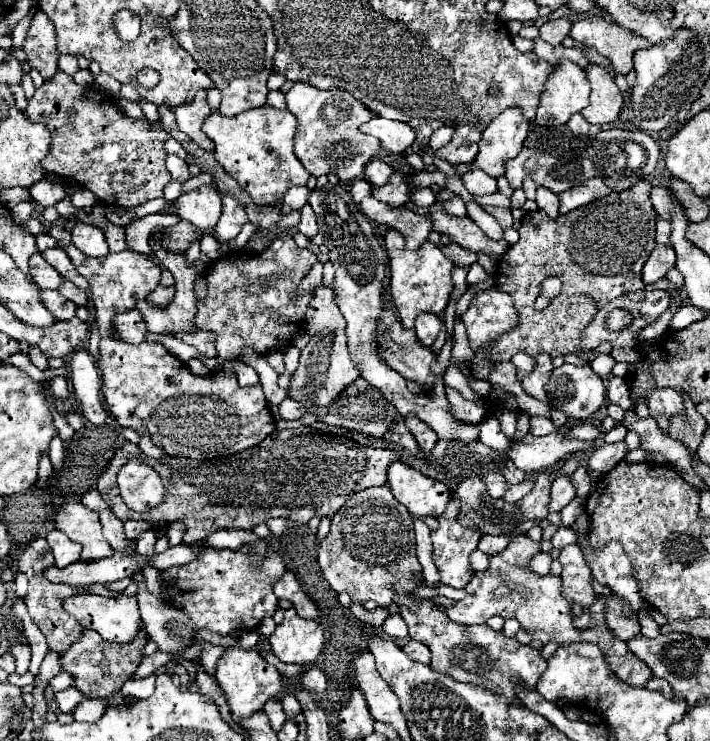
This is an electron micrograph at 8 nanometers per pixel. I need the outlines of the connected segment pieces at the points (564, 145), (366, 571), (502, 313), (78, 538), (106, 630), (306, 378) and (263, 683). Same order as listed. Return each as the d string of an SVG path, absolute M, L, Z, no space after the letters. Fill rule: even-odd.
M566 125L562 127L536 127L528 133L522 151L518 157L506 161L506 179L512 189L522 187L522 181L532 177L538 187L548 187L554 193L562 193L580 185L586 179L598 177L612 187L612 191L626 191L638 179L648 179L652 185L662 185L666 181L666 167L660 165L660 147L658 143L640 131L628 129L608 129L600 131L594 137L578 137L570 133ZM534 157L538 167L528 171L524 165Z
M386 485L370 487L348 497L342 509L332 517L330 535L320 543L318 563L336 593L348 593L354 603L376 601L380 607L394 603L394 597L410 595L422 587L422 565L416 557L416 539L412 527L412 515L394 499Z
M492 287L476 293L468 311L460 319L466 325L470 347L476 351L478 347L490 345L498 335L504 333L504 329L512 329L518 323L518 313L512 299Z
M70 501L60 507L52 517L54 529L66 533L72 541L82 545L82 561L110 557L114 549L102 537L102 527L98 521L98 513L90 511L78 501Z
M76 595L64 601L64 609L72 613L86 629L94 629L100 633L106 641L114 643L130 643L134 641L136 633L142 629L142 619L140 619L140 609L136 595L122 595L122 597L102 597L102 595Z
M344 331L316 333L310 337L308 345L302 349L300 365L292 377L292 385L290 385L288 395L292 399L298 399L304 405L312 407L312 405L316 405L316 401L334 401L336 395L346 385L350 385L356 377L360 377L360 372L350 357Z
M230 647L224 655L222 661L218 661L218 669L216 669L216 681L220 685L220 689L224 691L226 699L228 699L228 707L232 713L232 719L240 725L242 719L252 717L254 713L264 709L264 703L272 697L278 697L282 693L284 679L278 673L276 667L268 665L254 649L250 651L242 651L236 647Z

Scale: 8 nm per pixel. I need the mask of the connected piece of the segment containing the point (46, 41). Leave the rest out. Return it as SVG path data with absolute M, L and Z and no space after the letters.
M41 10L33 16L23 51L28 63L36 67L44 79L54 77L58 71L58 49L56 49L56 31L48 16Z

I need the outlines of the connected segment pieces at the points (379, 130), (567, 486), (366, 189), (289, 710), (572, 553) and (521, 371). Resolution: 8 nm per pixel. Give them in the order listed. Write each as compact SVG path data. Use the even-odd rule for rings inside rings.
M374 117L372 121L364 123L362 133L376 137L384 145L384 149L390 151L392 155L404 153L414 143L414 131L410 125L390 121L384 117Z
M558 475L552 483L552 501L550 501L548 509L560 511L572 499L576 499L576 485L572 483L572 475Z
M354 181L350 193L352 193L352 199L354 199L356 203L360 203L364 197L370 195L370 183L368 183L368 181Z
M284 695L282 697L282 709L284 709L284 713L286 713L288 719L294 719L302 711L300 701L294 695Z
M568 545L560 551L560 563L562 563L562 595L588 609L592 603L594 603L594 591L592 591L592 585L590 585L590 579L592 579L592 571L590 567L586 565L586 559L584 559L584 553L580 551L578 545Z
M518 353L518 355L514 355L510 361L512 361L514 367L516 367L516 377L518 377L518 381L522 381L522 377L530 375L532 369L534 369L534 365L536 365L536 361L534 361L530 355L526 355L526 353Z

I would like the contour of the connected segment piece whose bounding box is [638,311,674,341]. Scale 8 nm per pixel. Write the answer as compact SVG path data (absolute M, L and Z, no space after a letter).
M666 311L666 313L662 313L662 315L658 317L658 321L654 321L654 325L646 325L646 327L644 327L644 329L638 333L638 337L640 337L640 339L644 339L644 341L662 337L662 335L666 333L666 329L668 329L668 323L670 323L672 315L674 315L672 311Z

